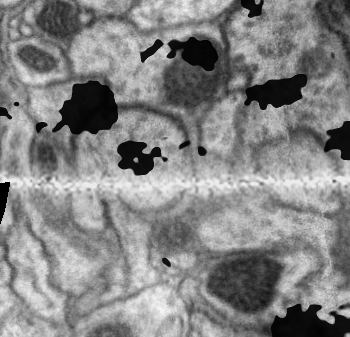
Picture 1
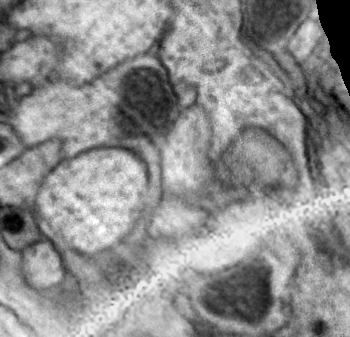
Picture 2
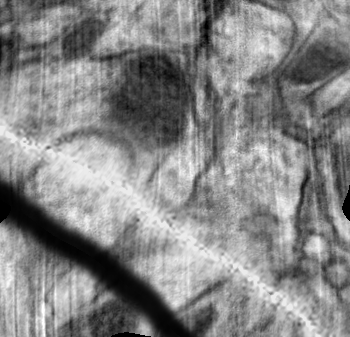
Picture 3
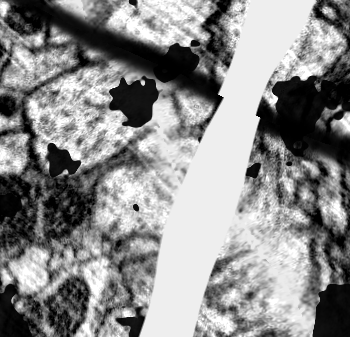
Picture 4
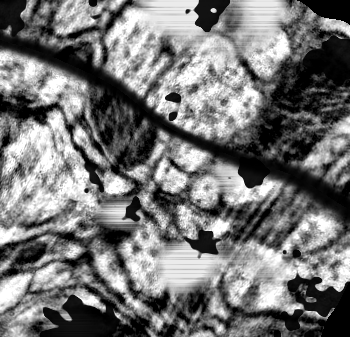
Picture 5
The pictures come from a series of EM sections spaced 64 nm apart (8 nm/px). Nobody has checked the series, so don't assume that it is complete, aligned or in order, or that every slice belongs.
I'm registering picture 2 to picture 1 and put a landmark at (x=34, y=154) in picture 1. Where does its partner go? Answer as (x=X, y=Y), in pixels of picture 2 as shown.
(x=0, y=226)

